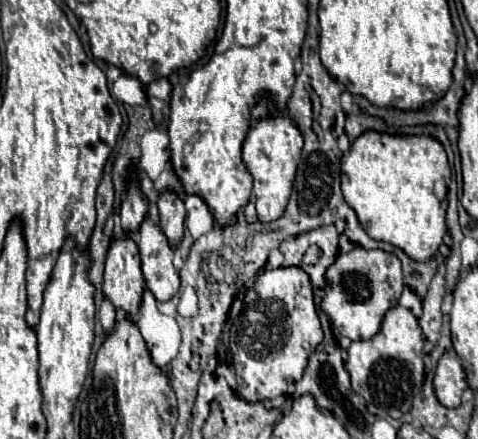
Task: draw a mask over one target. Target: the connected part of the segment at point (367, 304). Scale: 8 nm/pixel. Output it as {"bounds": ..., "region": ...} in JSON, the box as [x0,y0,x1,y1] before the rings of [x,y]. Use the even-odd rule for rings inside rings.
{"bounds":[321,246,405,340],"region":[[[355,246],[347,254],[339,254],[329,266],[325,280],[327,286],[321,308],[331,318],[333,328],[351,340],[373,338],[381,328],[385,312],[399,302],[405,286],[401,262],[395,254],[385,250],[365,250],[361,246]]]}

